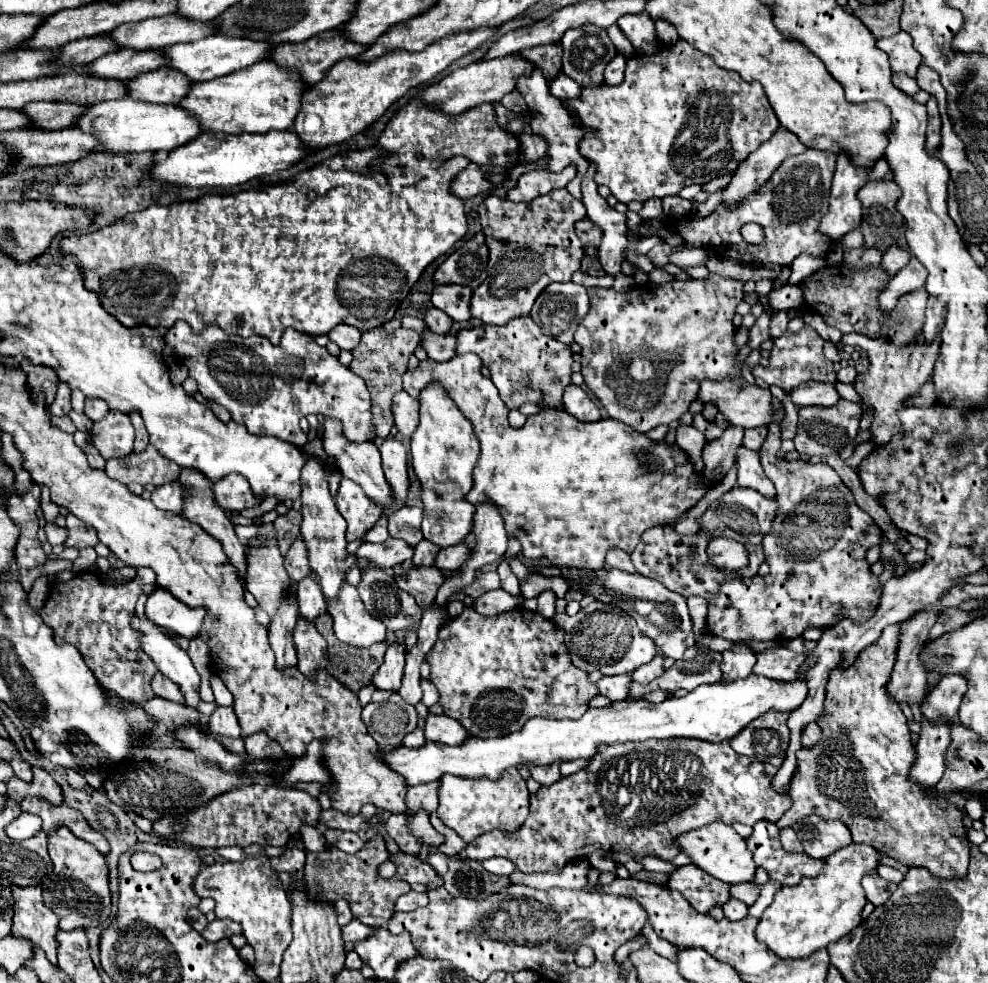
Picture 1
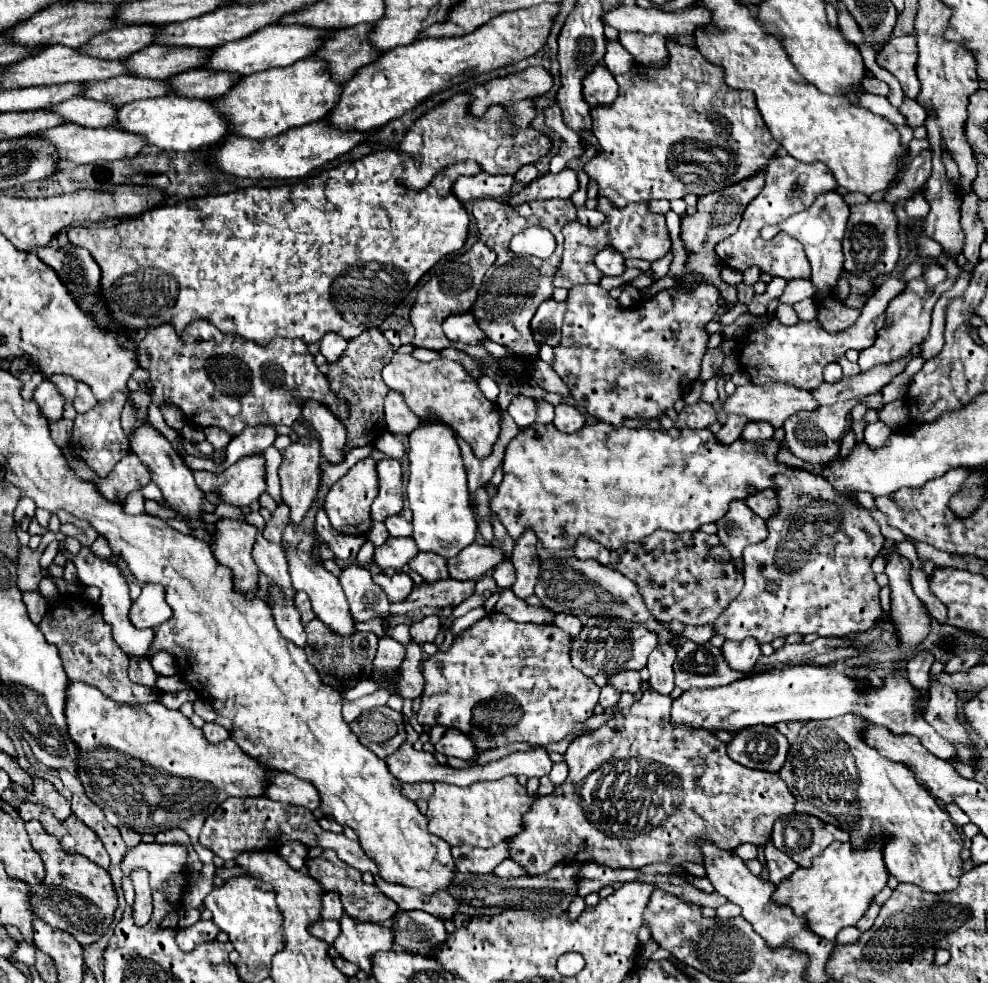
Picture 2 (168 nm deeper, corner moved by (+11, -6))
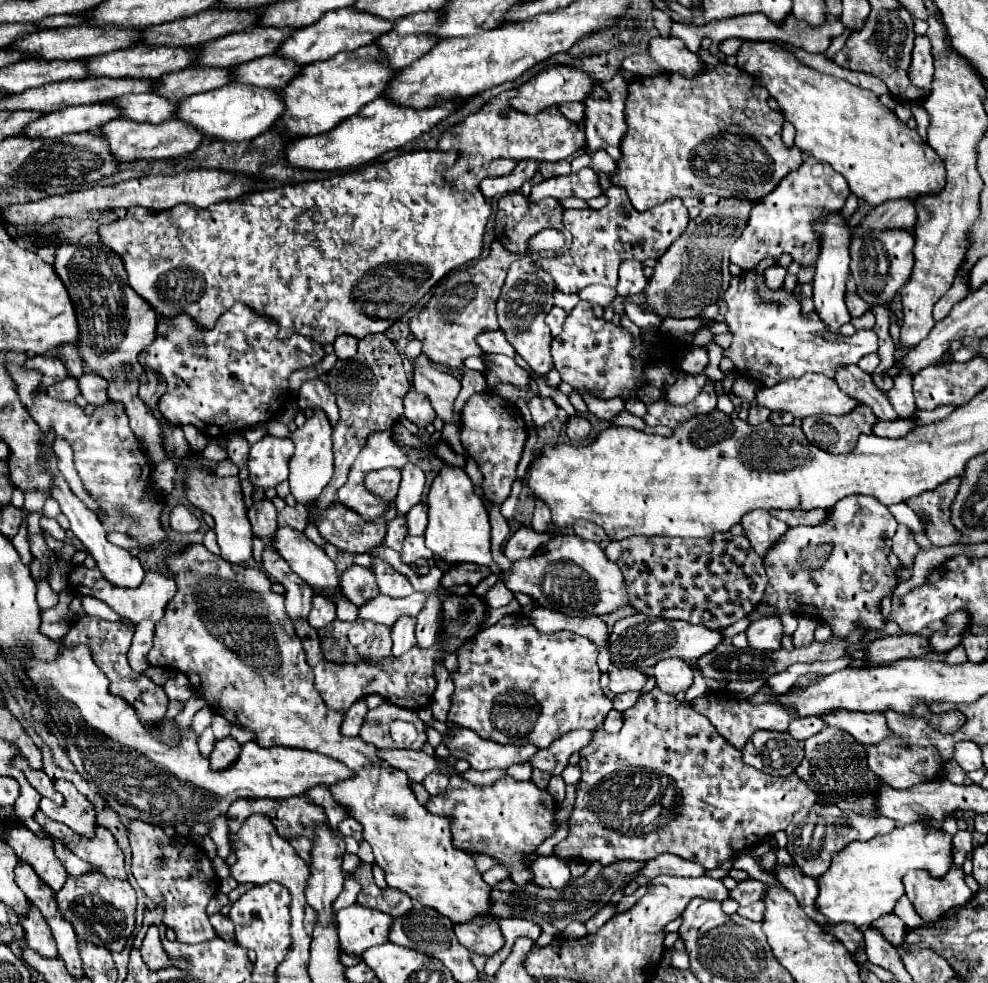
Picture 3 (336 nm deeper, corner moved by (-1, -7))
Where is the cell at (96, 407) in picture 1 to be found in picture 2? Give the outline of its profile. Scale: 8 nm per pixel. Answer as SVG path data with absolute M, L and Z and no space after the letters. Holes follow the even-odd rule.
M78 384L78 392L76 392L76 398L74 398L74 408L78 414L82 412L88 412L90 408L96 406L96 400L94 400L94 394L90 392L90 388L86 384Z

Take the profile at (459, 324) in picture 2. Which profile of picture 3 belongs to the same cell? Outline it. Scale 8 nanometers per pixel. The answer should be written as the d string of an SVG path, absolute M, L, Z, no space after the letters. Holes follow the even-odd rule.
M488 331L478 335L478 345L482 347L484 353L502 353L508 357L516 357L514 347L508 343L506 335L502 331Z

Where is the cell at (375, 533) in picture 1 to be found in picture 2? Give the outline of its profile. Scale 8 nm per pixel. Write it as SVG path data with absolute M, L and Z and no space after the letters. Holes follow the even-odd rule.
M374 522L372 528L370 528L370 532L366 534L366 538L368 538L374 546L382 546L382 544L386 542L386 538L388 538L388 530L386 530L386 526L384 526L382 522Z

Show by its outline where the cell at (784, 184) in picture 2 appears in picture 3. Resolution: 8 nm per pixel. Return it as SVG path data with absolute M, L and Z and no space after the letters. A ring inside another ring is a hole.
M806 157L802 167L788 173L774 193L762 197L746 221L744 235L736 239L730 247L730 261L740 269L754 269L766 257L780 257L782 253L790 253L792 259L808 265L818 259L818 231L812 227L814 219L824 217L826 213L836 213L844 207L846 197L850 195L850 187L846 179L836 173L824 161L814 161L814 157Z

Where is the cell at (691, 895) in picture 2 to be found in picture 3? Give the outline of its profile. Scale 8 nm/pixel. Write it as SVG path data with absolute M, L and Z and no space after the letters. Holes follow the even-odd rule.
M756 879L740 881L738 887L734 891L730 891L730 897L736 899L740 905L750 905L750 903L762 901L764 895L766 895L766 885Z

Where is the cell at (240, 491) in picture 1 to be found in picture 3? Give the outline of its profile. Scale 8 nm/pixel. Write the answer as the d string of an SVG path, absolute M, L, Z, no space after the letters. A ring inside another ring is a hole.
M264 435L258 443L252 445L248 471L254 487L276 487L288 479L288 461L294 453L292 439L280 439Z

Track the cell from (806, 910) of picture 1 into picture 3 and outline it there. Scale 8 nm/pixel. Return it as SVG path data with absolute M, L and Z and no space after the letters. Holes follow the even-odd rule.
M910 823L906 827L896 827L888 835L878 835L864 843L850 843L840 853L832 857L830 869L818 877L818 911L830 919L830 925L852 923L856 927L866 927L878 917L894 911L896 901L904 895L902 877L910 869L922 869L940 879L948 873L952 865L952 835L932 825Z

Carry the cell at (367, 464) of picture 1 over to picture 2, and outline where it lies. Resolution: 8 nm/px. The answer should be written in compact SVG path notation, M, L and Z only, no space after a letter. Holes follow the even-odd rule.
M306 402L302 414L320 436L322 458L330 464L342 464L344 456L346 456L344 454L346 452L346 428L344 428L344 424L336 416L332 416L328 408L324 408L318 402Z

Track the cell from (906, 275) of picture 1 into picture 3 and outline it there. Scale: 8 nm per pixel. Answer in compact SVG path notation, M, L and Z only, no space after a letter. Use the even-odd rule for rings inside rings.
M750 269L742 271L740 277L732 277L722 301L728 307L724 323L732 333L732 345L724 349L724 357L732 359L742 377L748 375L766 387L784 379L798 379L806 373L835 377L836 369L842 365L858 363L860 357L878 351L878 337L874 331L858 331L852 337L832 335L816 313L802 315L800 301L794 293L784 291L784 287L778 291L766 287L764 271Z

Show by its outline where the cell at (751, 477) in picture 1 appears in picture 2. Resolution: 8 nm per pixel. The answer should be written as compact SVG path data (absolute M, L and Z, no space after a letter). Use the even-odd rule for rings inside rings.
M766 490L766 492L754 492L754 496L746 496L744 498L744 502L746 502L746 506L754 512L754 514L758 514L760 518L768 518L768 516L772 516L776 510L778 510L778 504L776 504L776 494L774 494L774 490Z

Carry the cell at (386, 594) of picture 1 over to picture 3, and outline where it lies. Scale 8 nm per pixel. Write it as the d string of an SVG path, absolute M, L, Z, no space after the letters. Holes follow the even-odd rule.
M352 565L342 573L342 593L354 603L362 605L364 601L378 595L374 573L368 567Z

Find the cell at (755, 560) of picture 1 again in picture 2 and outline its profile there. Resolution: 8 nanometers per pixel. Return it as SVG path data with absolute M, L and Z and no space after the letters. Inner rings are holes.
M658 530L640 542L630 542L614 550L610 564L630 580L638 582L644 602L654 618L666 624L672 620L682 624L712 624L744 586L742 560L716 564L708 554L716 544L720 544L716 534L674 534Z

